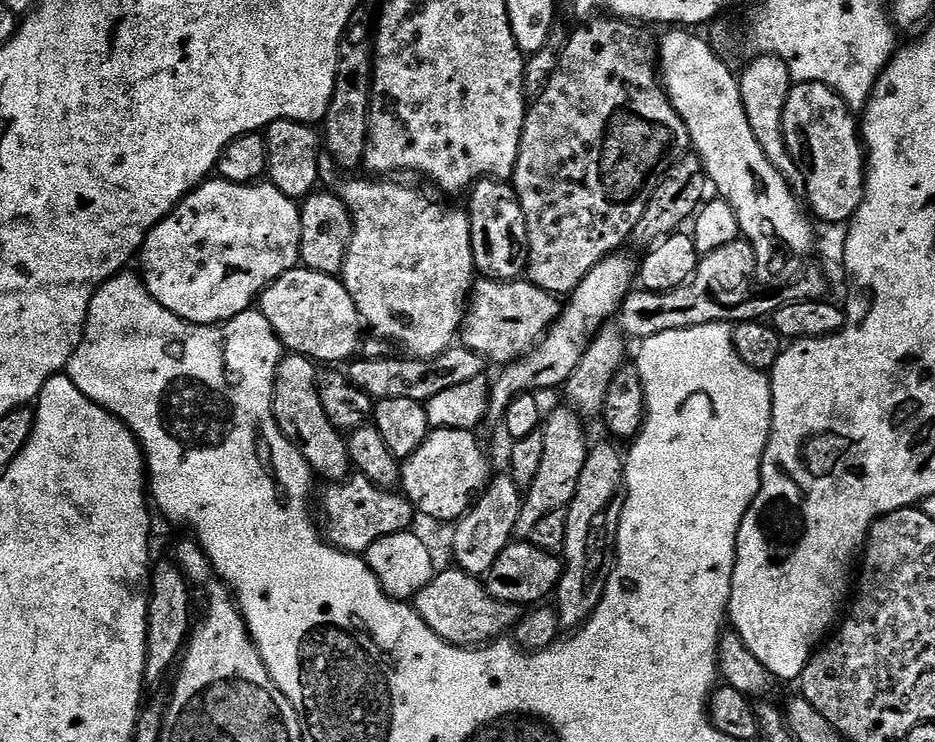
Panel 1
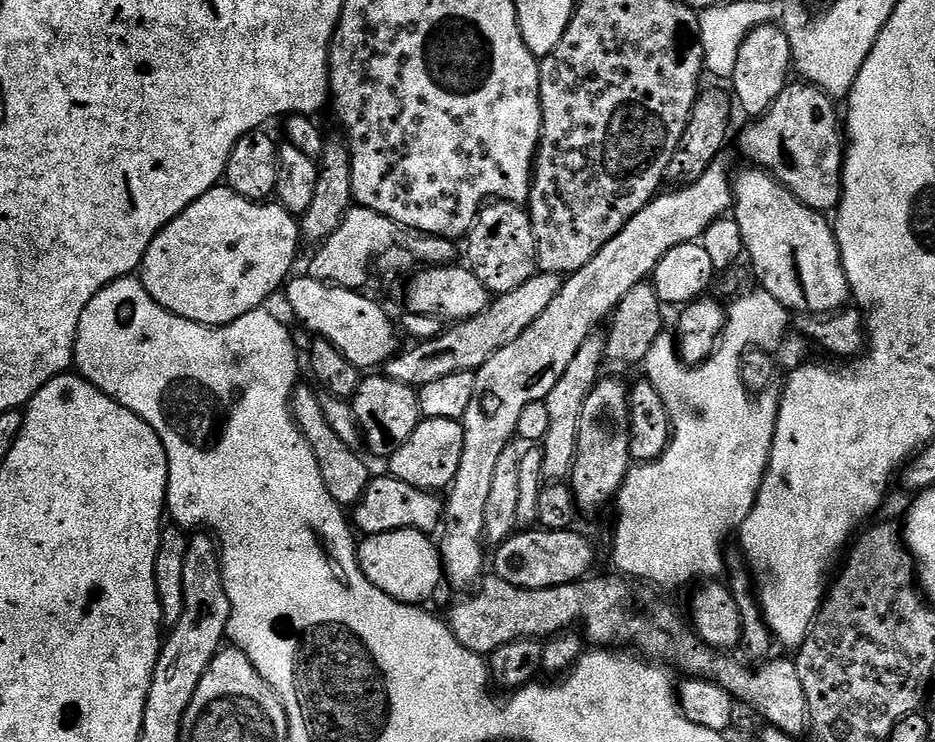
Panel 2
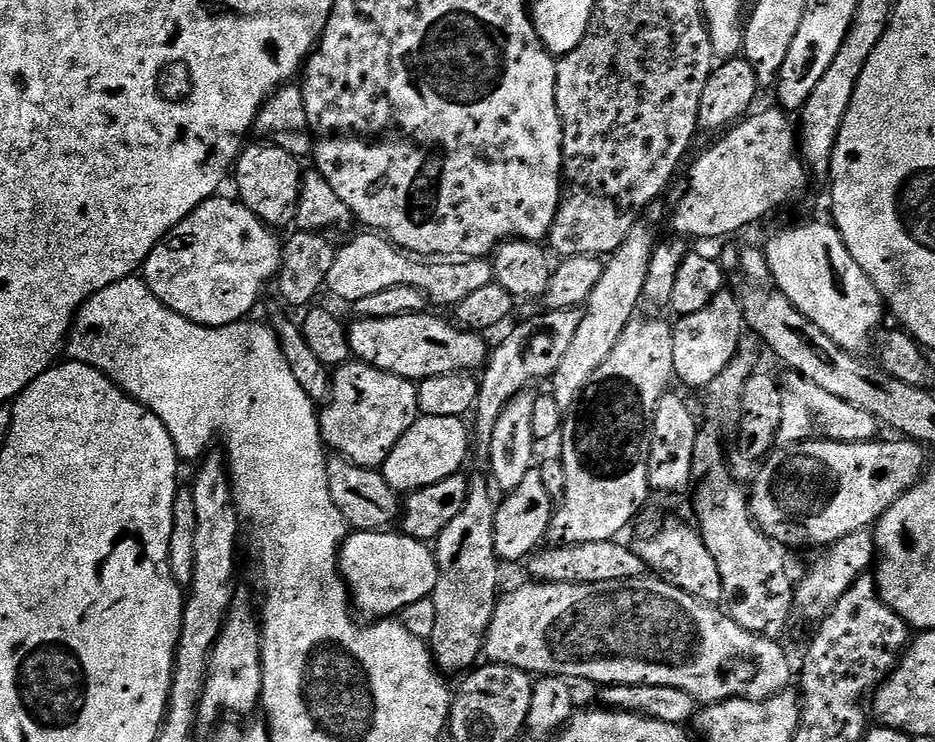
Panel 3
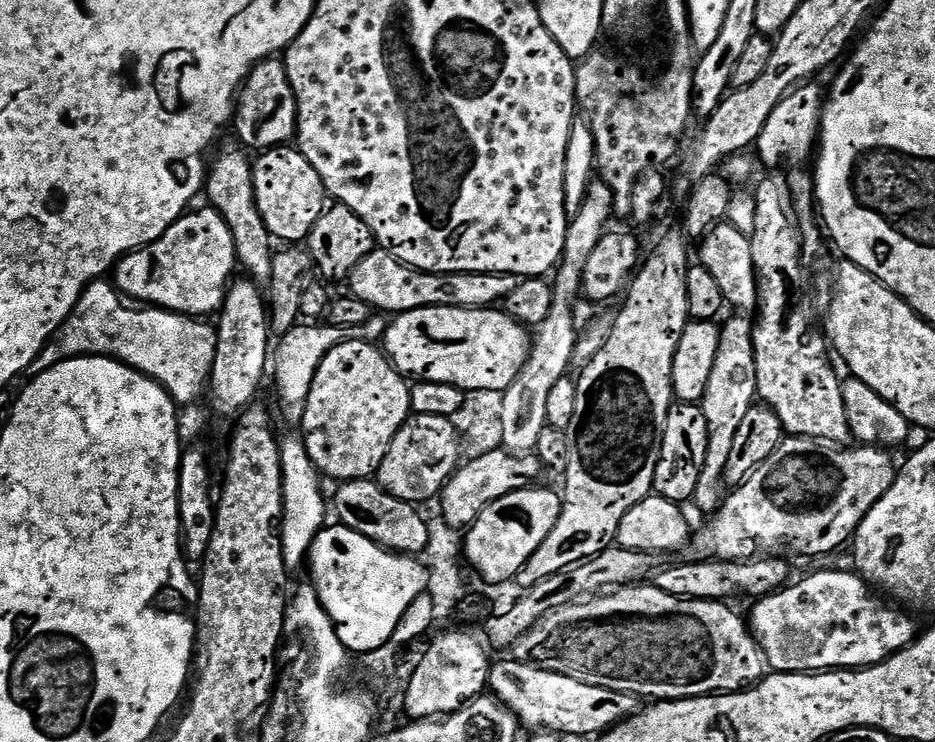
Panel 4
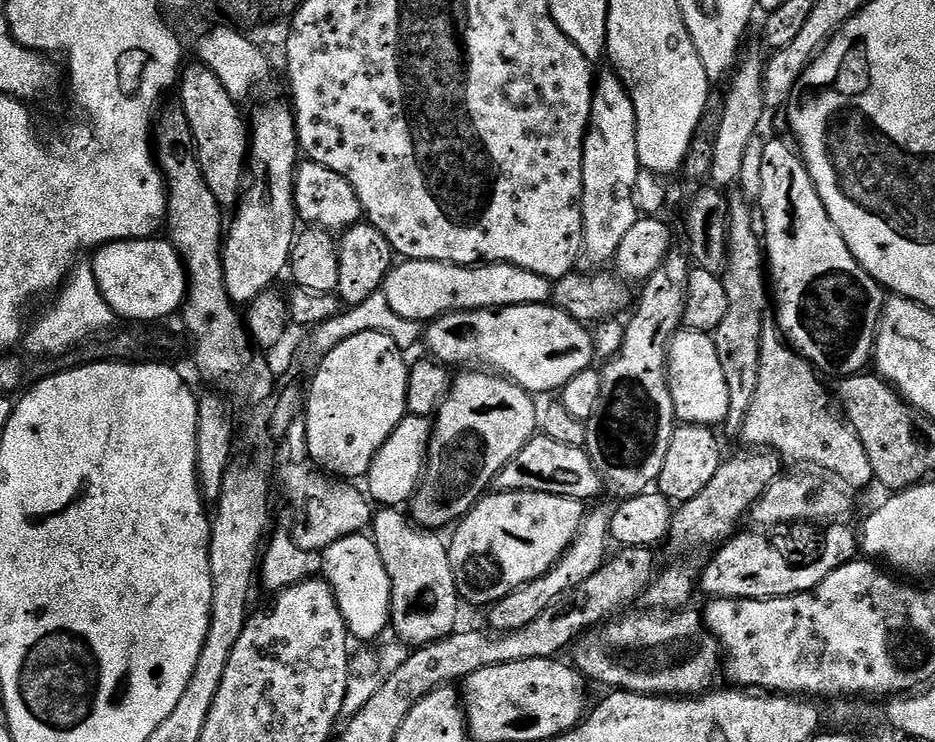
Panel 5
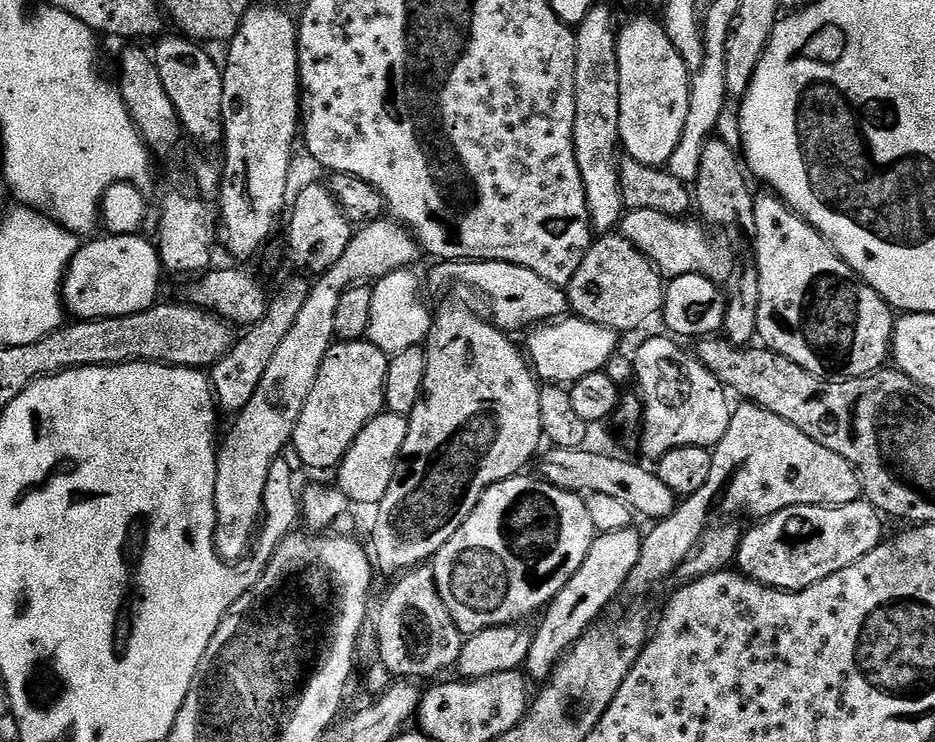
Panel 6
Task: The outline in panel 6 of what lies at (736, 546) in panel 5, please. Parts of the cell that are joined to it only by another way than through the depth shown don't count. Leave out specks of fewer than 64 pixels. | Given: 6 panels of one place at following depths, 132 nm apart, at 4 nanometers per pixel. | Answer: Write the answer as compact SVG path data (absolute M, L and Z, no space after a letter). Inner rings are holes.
M867 498L849 504L803 504L763 517L740 538L739 569L748 577L786 592L801 592L838 570L846 570L885 539L884 520Z

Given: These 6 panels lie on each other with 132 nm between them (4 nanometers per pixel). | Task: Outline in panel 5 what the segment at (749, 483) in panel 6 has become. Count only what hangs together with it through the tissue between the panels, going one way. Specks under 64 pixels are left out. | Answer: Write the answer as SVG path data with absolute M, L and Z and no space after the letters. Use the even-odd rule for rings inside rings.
M766 319L761 332L758 386L753 401L750 402L749 412L745 416L742 431L742 438L748 443L745 445L763 446L765 449L777 452L785 461L793 460L796 466L811 466L813 469L823 470L839 478L849 489L864 488L868 483L871 485L874 473L870 466L870 458L866 454L866 446L862 446L858 434L848 423L828 409L828 392L820 379L822 379L821 373L813 368L810 361L804 359L795 348L786 343L775 319Z

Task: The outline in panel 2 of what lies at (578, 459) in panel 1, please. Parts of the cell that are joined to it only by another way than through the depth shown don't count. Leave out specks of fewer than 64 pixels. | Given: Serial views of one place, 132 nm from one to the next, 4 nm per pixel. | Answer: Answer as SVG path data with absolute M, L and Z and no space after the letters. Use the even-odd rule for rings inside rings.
M593 334L586 342L582 342L578 354L574 354L570 366L566 366L566 374L558 378L558 386L550 390L548 399L544 401L546 410L550 410L550 430L546 430L546 438L542 441L542 470L544 480L548 482L564 482L571 477L572 467L576 464L578 450L578 434L580 433L580 415L586 398L592 392L596 381L601 379L600 367L606 364L608 341L603 335Z

